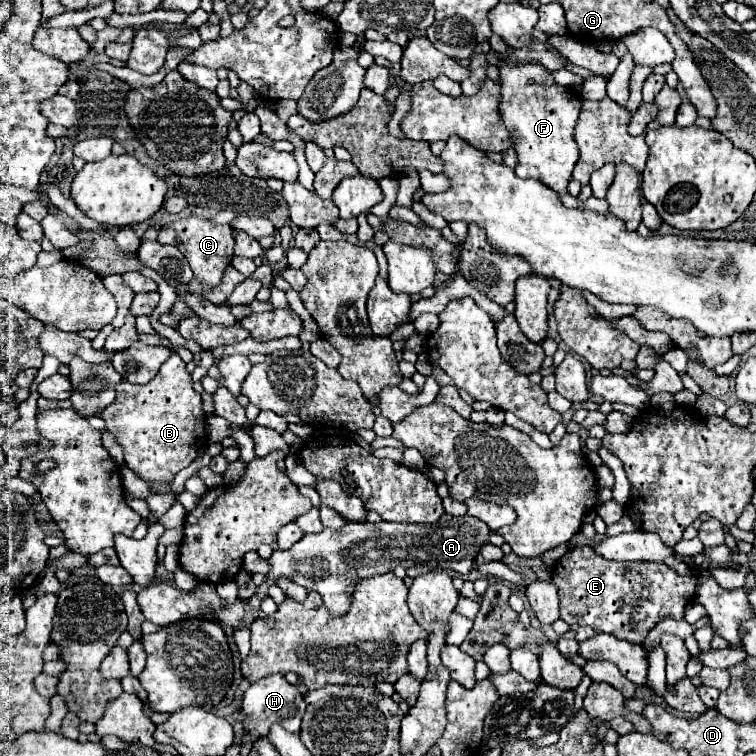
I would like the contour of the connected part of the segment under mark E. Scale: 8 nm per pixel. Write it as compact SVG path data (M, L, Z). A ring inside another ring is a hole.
M572 547L554 565L552 583L560 595L560 619L568 625L590 625L598 633L642 643L660 619L684 617L684 609L694 601L698 575L678 575L650 561L608 561L590 547Z

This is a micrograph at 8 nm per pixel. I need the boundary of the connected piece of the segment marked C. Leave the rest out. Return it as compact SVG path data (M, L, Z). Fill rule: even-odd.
M188 217L180 219L178 223L172 223L164 227L158 235L160 243L170 243L180 247L180 251L186 255L186 261L190 263L194 277L200 283L206 283L210 287L216 287L222 279L224 269L232 261L234 255L234 237L232 237L232 227L230 225L214 225L210 219L204 217Z

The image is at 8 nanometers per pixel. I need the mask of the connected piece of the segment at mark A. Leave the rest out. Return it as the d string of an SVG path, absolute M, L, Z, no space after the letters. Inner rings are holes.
M464 515L464 517L444 517L436 525L404 525L404 523L348 523L342 529L326 529L326 533L304 535L300 543L288 551L274 551L270 557L272 571L266 575L266 581L258 586L257 593L248 599L252 609L260 609L262 599L268 595L271 582L276 577L296 579L298 585L314 589L322 595L334 617L344 615L352 605L352 593L358 581L388 573L394 567L402 565L404 569L414 565L428 565L430 569L448 569L456 573L470 573L474 557L480 547L488 543L490 529L484 521ZM314 567L318 573L314 575Z

